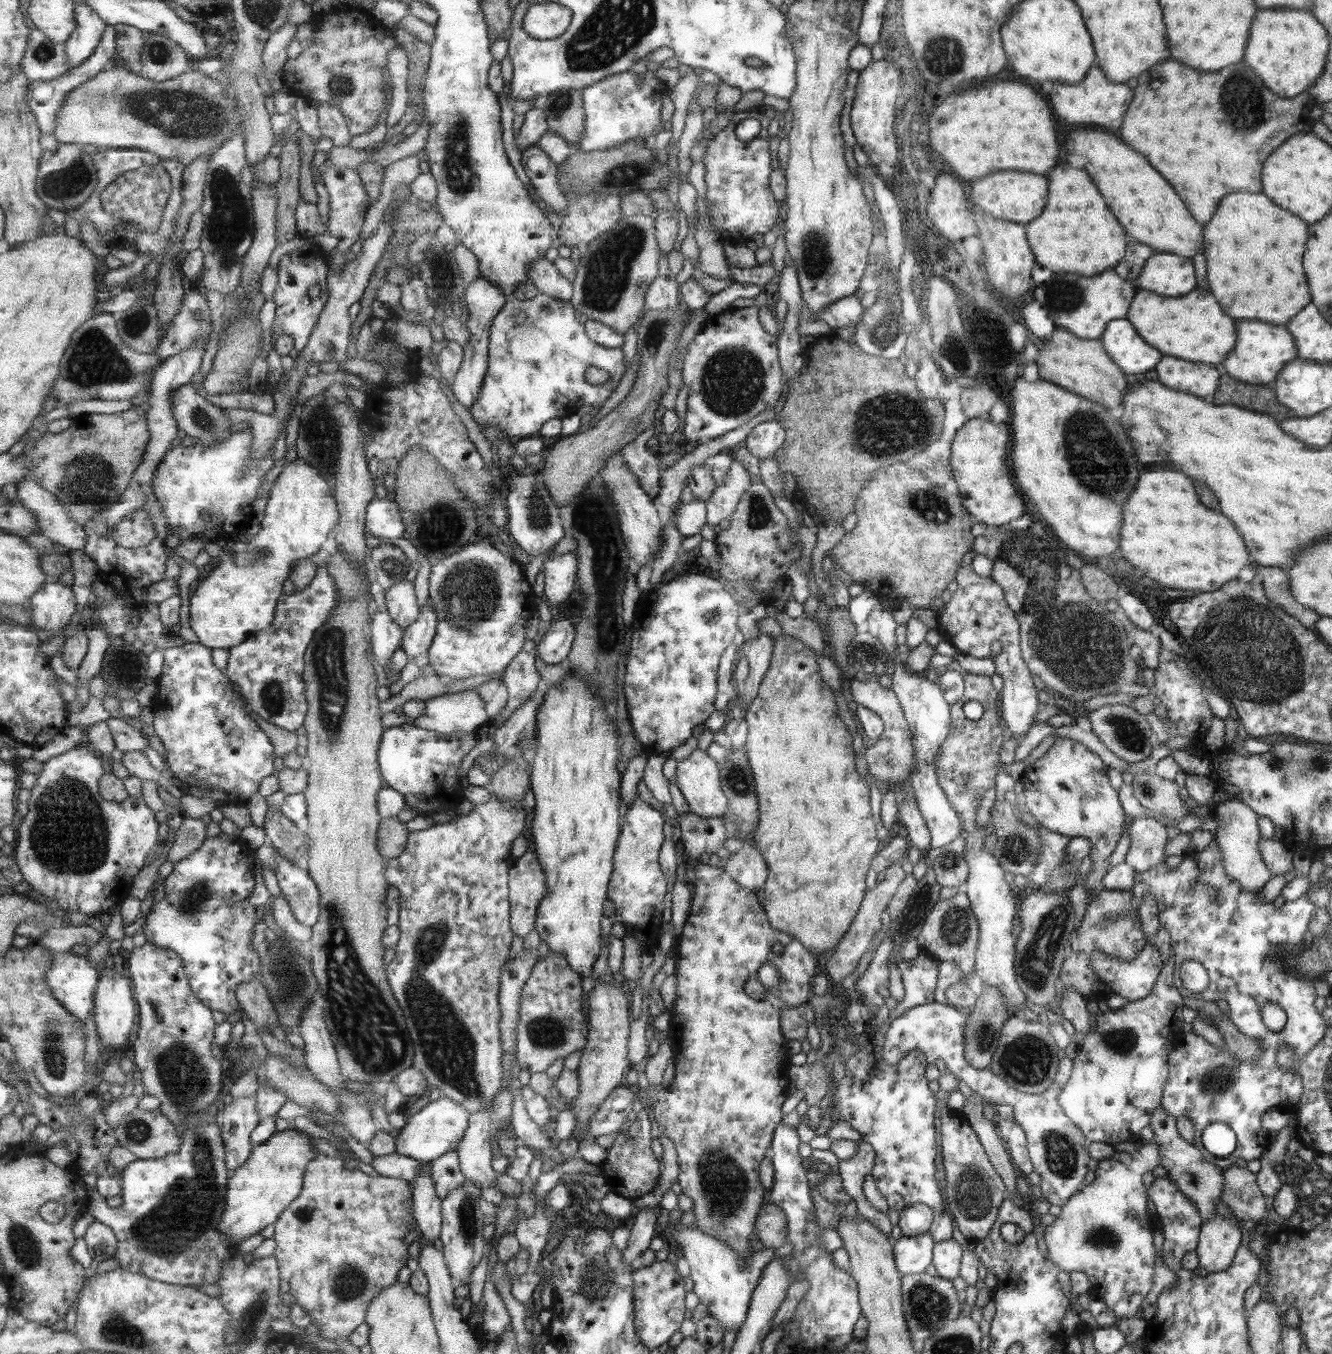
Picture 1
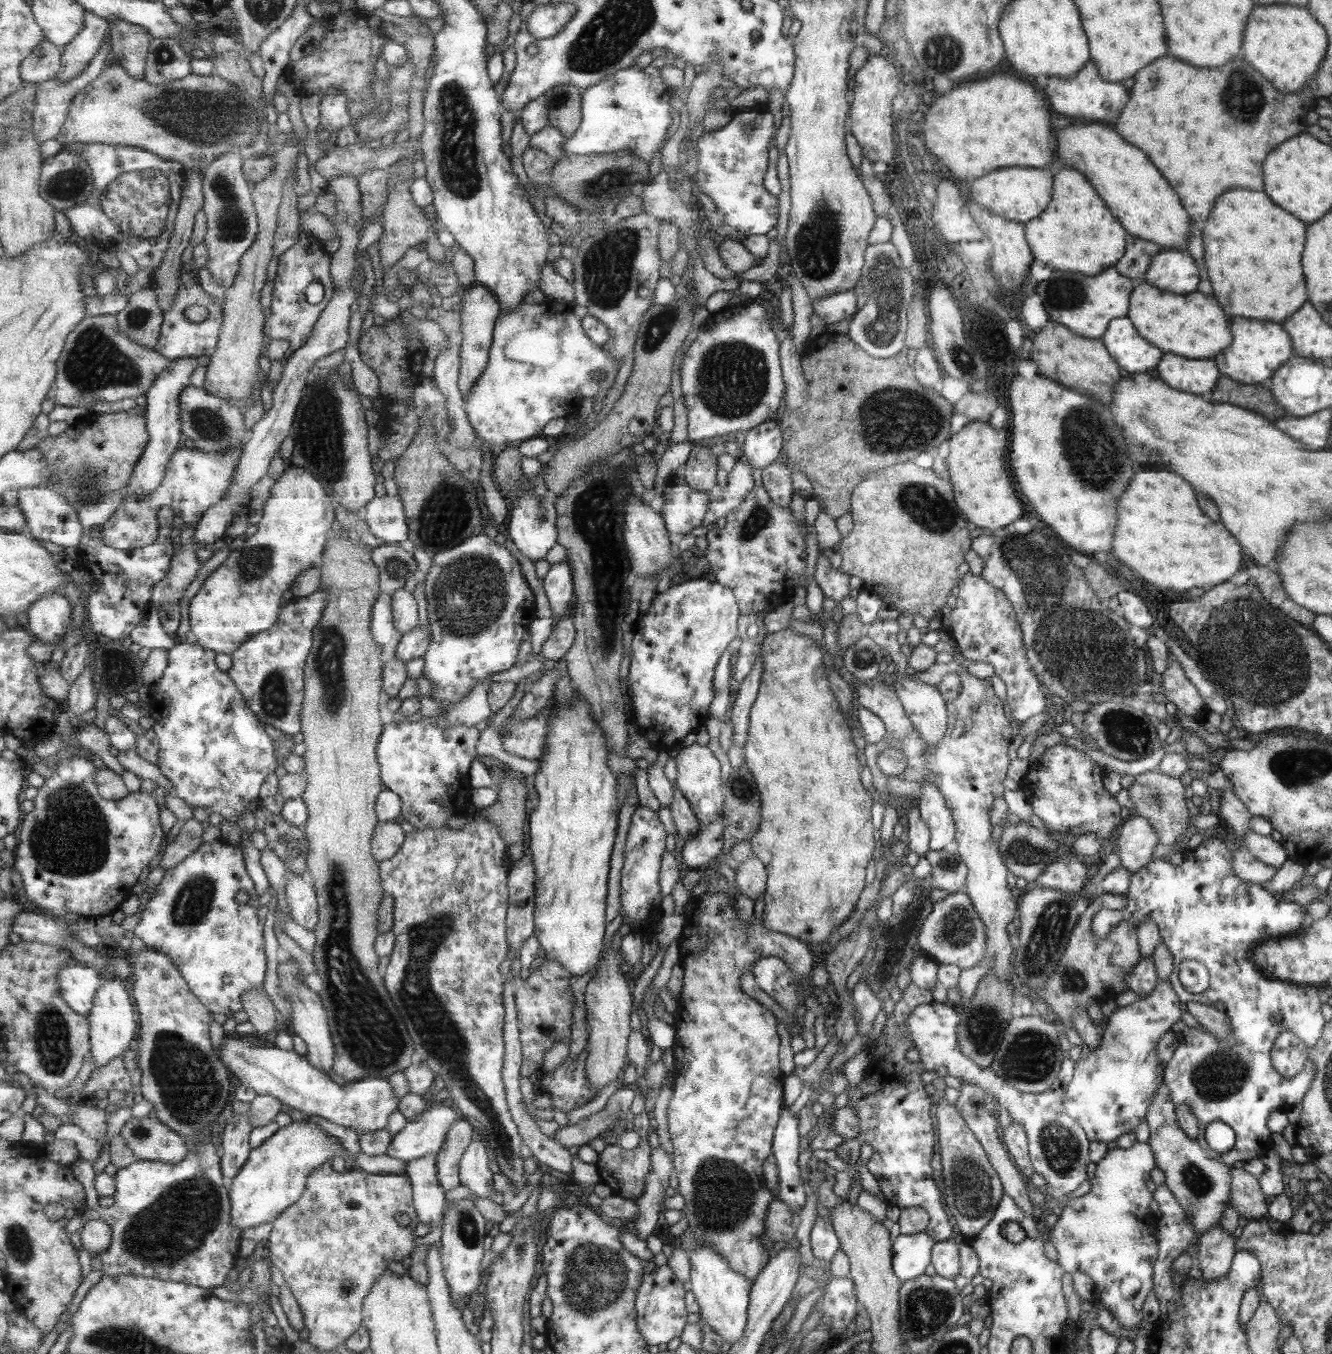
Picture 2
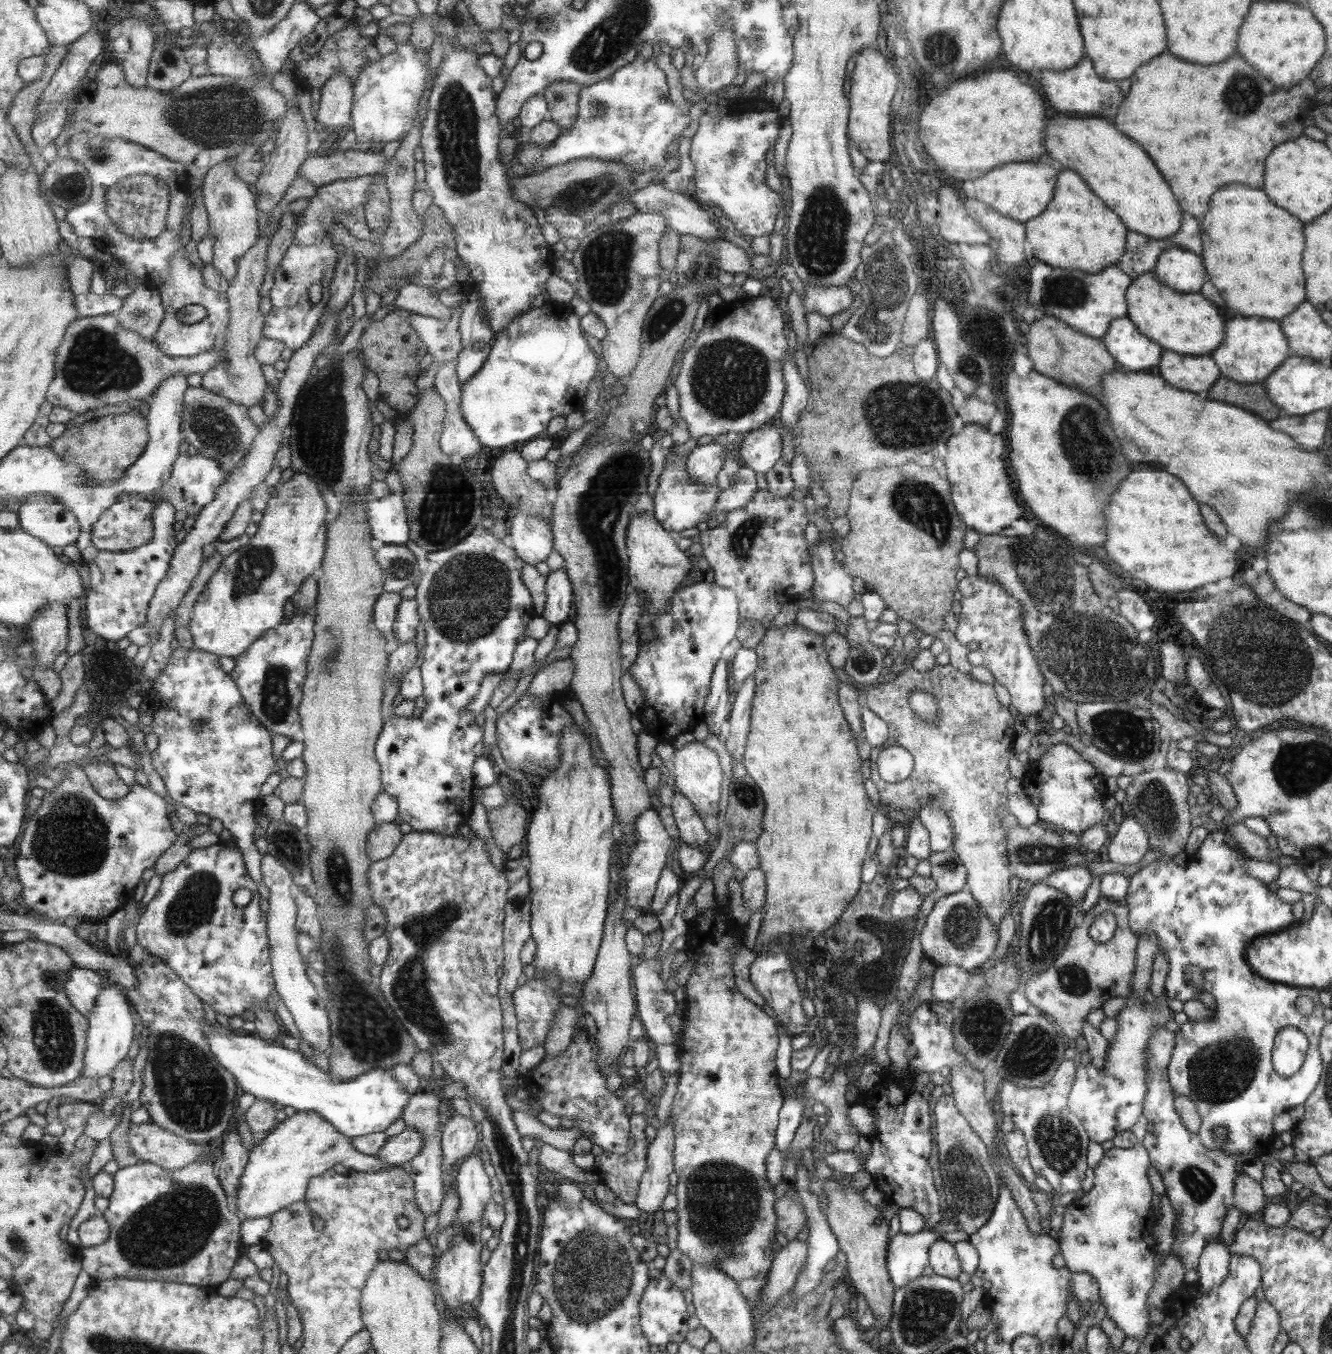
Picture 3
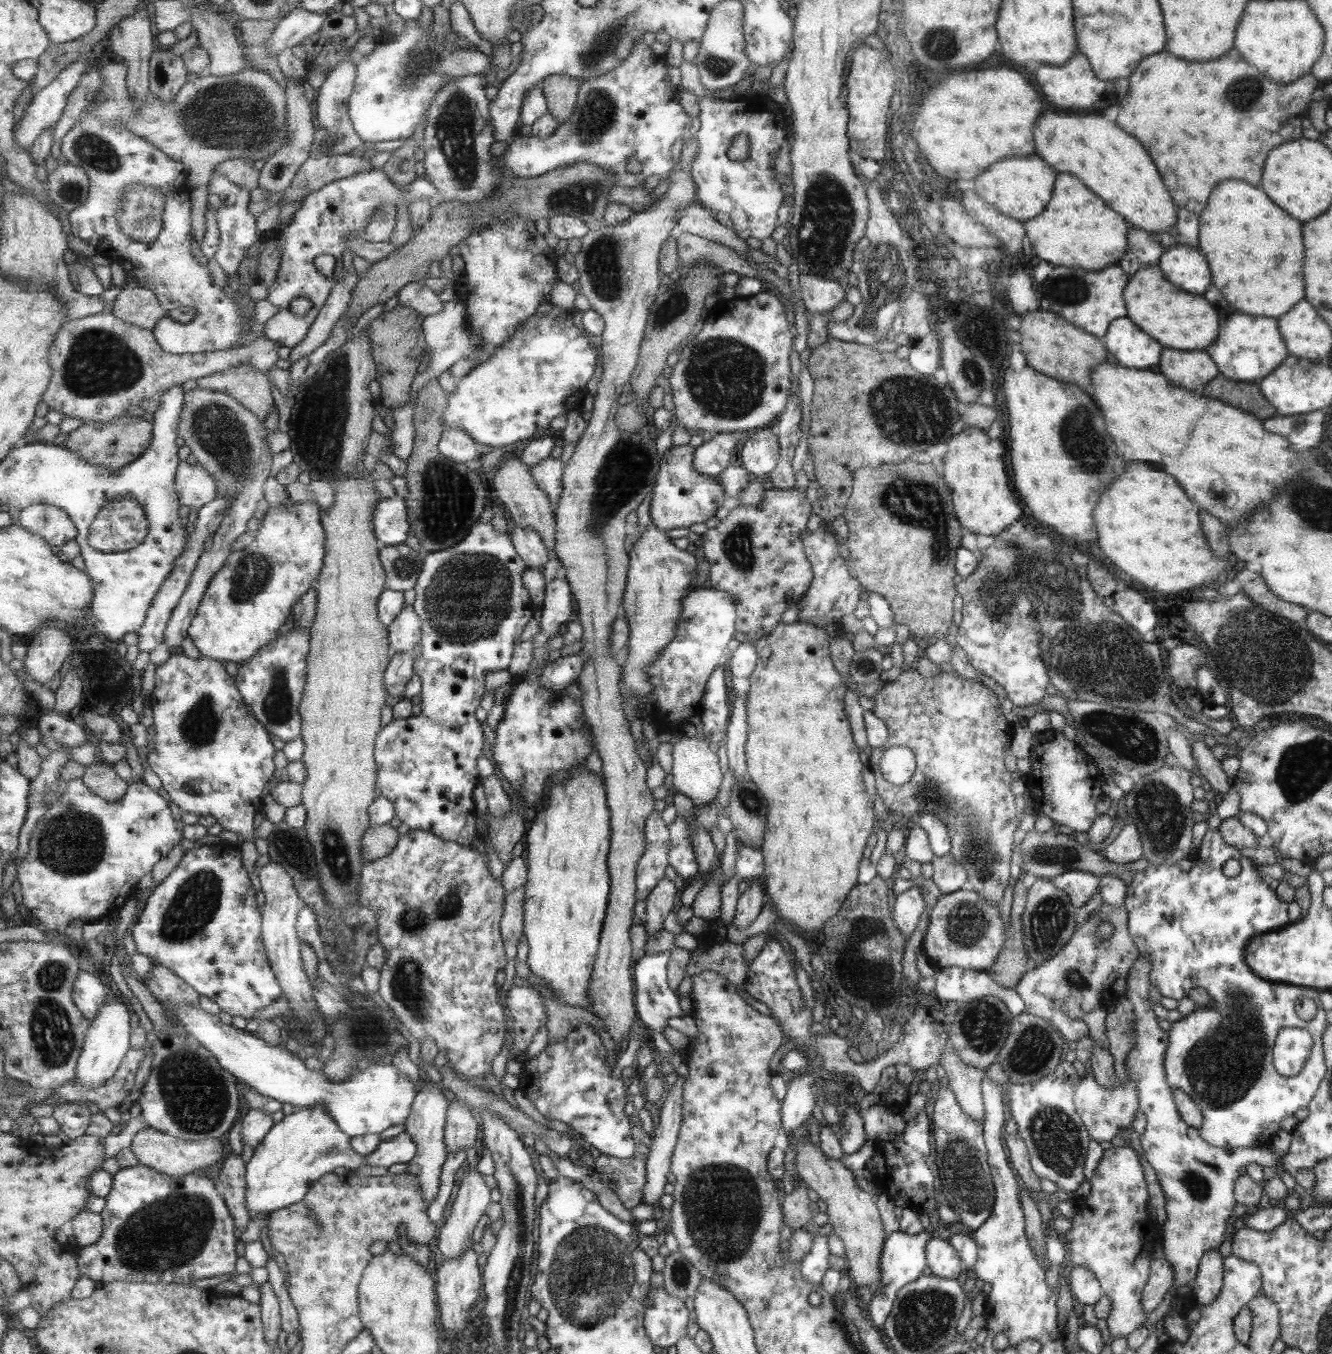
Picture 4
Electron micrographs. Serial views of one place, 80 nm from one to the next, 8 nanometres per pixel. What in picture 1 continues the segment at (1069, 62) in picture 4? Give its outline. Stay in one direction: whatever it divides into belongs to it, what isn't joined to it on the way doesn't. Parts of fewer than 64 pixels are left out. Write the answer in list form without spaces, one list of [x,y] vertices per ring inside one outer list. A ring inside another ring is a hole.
[[[1095,66],[1089,67],[1089,72],[1085,72],[1081,81],[1075,84],[1053,84],[1049,92],[1051,108],[1055,108],[1055,114],[1061,116],[1061,120],[1069,124],[1079,124],[1083,128],[1097,128],[1100,130],[1111,130],[1117,132],[1115,128],[1121,124],[1121,118],[1127,110],[1127,104],[1131,102],[1133,92],[1127,88],[1126,83],[1109,84],[1103,76],[1103,72]]]

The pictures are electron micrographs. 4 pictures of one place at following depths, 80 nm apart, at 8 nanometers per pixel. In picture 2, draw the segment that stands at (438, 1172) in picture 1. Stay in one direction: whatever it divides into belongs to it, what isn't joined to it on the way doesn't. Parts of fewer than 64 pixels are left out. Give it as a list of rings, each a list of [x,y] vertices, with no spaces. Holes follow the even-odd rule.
[[[463,1117],[457,1119],[447,1136],[438,1152],[438,1175],[441,1186],[445,1190],[453,1190],[462,1185],[460,1162],[474,1140],[474,1122]]]

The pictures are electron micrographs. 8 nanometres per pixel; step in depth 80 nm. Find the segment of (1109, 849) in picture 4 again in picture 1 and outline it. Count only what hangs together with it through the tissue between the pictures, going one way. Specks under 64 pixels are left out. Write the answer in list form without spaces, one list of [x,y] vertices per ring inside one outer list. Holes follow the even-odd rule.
[[[1153,817],[1132,818],[1127,828],[1129,846],[1124,862],[1134,869],[1135,873],[1149,870],[1155,863],[1164,859],[1163,847],[1170,835],[1167,829]]]

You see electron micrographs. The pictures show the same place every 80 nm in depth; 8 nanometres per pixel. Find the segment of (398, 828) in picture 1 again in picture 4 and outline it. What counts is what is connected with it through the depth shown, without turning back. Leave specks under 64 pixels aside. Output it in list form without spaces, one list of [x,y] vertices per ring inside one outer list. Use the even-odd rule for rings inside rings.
[[[389,824],[369,827],[362,838],[363,858],[370,862],[389,856],[398,846],[399,839],[399,832]]]

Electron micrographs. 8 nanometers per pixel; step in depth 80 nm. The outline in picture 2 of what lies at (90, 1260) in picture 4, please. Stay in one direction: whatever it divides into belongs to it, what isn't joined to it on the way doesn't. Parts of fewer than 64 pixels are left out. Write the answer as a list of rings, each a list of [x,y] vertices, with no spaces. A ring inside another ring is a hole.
[[[143,948],[136,954],[131,955],[130,965],[132,968],[132,976],[135,983],[132,991],[132,999],[137,1005],[138,1014],[140,1017],[140,1036],[137,1040],[137,1065],[142,1070],[141,1074],[141,1093],[143,1098],[147,1099],[154,1108],[150,1111],[155,1114],[159,1120],[163,1121],[163,1124],[173,1128],[175,1132],[178,1132],[181,1136],[190,1139],[192,1148],[187,1158],[179,1164],[167,1164],[166,1162],[139,1160],[131,1166],[118,1169],[116,1173],[116,1193],[114,1194],[114,1205],[109,1208],[102,1208],[99,1206],[100,1194],[96,1189],[95,1175],[93,1174],[93,1162],[77,1158],[73,1162],[73,1169],[75,1176],[84,1184],[87,1197],[87,1208],[92,1210],[91,1214],[93,1218],[99,1218],[106,1220],[107,1224],[112,1226],[112,1233],[114,1239],[108,1248],[108,1251],[102,1253],[91,1254],[91,1266],[92,1270],[102,1270],[102,1276],[119,1276],[119,1275],[135,1275],[149,1278],[156,1278],[173,1282],[184,1282],[192,1284],[201,1288],[211,1289],[217,1286],[224,1286],[227,1282],[228,1276],[231,1271],[236,1268],[236,1262],[238,1261],[239,1248],[241,1248],[242,1230],[237,1228],[232,1223],[232,1209],[230,1200],[229,1183],[224,1178],[222,1171],[222,1159],[217,1156],[217,1148],[211,1143],[209,1132],[213,1124],[219,1123],[222,1125],[227,1112],[230,1110],[229,1098],[231,1098],[231,1088],[233,1088],[233,1082],[231,1082],[231,1073],[229,1074],[228,1067],[220,1060],[220,1056],[213,1050],[213,1044],[211,1044],[211,1014],[209,1008],[203,1004],[201,1000],[191,991],[190,985],[187,983],[186,977],[182,975],[179,970],[179,966],[175,965],[175,961],[171,957],[167,957],[165,953],[159,953],[154,949]]]

